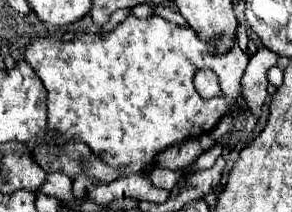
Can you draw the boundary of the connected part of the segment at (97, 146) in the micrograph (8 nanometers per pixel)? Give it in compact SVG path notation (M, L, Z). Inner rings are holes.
M127 16L125 22L115 26L115 30L111 30L105 38L97 34L83 34L71 42L33 38L23 52L47 88L49 126L61 134L59 144L63 146L71 138L79 138L109 166L123 170L125 176L135 172L149 172L155 164L155 154L161 150L211 132L215 124L225 116L227 108L237 100L241 90L239 80L249 58L241 52L239 46L233 46L233 50L225 56L209 54L209 50L213 50L213 46L209 46L209 42L201 42L197 34L189 30L189 26L177 26L159 16L141 20ZM203 68L211 68L219 76L223 96L205 100L197 94L193 76Z

